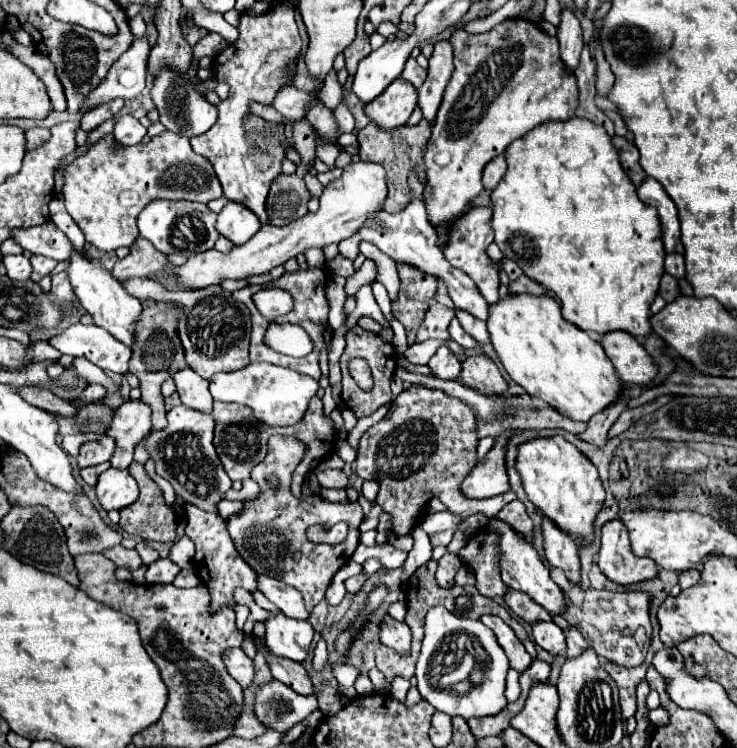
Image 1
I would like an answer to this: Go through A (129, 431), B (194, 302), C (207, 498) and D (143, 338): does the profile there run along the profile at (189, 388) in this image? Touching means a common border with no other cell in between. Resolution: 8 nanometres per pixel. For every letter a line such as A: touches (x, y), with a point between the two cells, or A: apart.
A: apart
B: touches (196, 372)
C: touches (195, 409)
D: touches (178, 370)

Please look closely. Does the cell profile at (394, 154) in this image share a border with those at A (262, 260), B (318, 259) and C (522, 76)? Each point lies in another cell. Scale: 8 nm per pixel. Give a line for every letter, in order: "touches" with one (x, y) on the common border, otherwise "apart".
A: touches (384, 175)
B: apart
C: touches (423, 155)

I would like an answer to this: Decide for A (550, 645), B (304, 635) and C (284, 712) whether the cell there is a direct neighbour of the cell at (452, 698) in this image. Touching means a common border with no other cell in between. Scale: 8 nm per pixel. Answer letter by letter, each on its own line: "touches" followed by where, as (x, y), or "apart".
A: apart
B: apart
C: apart

